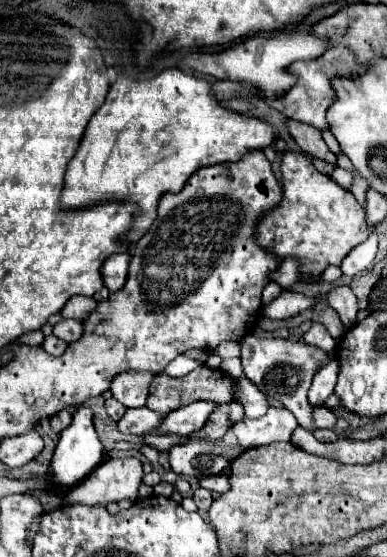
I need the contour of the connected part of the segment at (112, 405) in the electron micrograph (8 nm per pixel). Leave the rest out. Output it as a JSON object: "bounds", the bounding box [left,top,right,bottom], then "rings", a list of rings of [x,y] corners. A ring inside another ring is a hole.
{"bounds":[105,398,127,420],"rings":[[[109,398],[109,400],[105,402],[105,408],[107,408],[107,414],[109,414],[113,420],[119,420],[119,418],[127,412],[127,408],[125,408],[121,402],[117,402],[115,398]]]}

